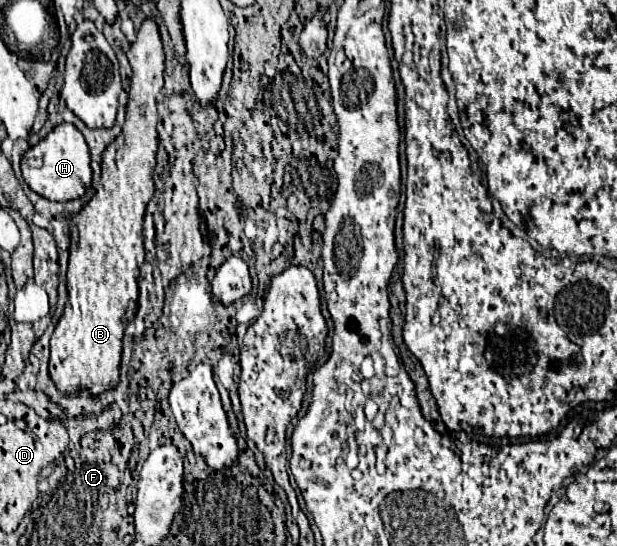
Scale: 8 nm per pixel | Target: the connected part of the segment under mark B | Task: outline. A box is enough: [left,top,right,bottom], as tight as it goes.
[50,17,164,395]

